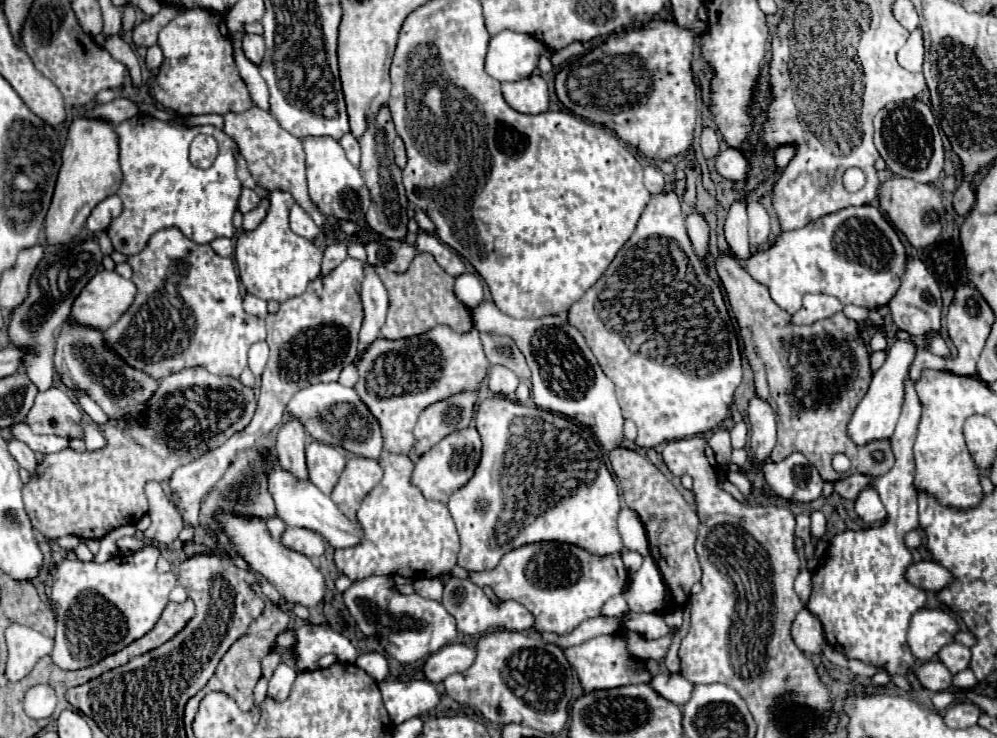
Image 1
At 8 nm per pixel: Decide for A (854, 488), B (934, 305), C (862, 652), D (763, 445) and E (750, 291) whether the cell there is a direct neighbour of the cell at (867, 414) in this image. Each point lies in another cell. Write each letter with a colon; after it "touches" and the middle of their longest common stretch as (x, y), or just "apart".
A: apart
B: touches (911, 336)
C: touches (901, 409)
D: apart
E: touches (851, 417)

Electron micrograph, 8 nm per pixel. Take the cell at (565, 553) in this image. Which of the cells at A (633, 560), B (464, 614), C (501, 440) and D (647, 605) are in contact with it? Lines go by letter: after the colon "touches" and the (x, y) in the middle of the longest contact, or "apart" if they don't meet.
A: touches (624, 564)
B: touches (524, 607)
C: touches (556, 541)
D: touches (626, 584)

